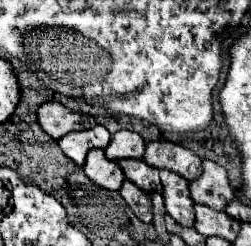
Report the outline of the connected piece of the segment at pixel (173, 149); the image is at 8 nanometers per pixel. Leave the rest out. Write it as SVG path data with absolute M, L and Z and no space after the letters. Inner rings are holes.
M168 140L148 142L144 162L154 168L172 170L188 182L196 180L202 174L202 160L192 150Z

